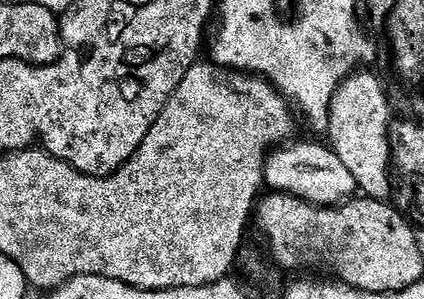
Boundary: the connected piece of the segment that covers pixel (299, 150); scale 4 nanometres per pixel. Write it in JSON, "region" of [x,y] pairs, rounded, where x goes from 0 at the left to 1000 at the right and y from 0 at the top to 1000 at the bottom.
{"region":[[[698,475],[649,495],[625,542],[623,605],[644,642],[691,652],[743,692],[788,692],[818,679],[842,649],[835,585],[816,565],[807,525],[797,525],[781,488]]]}

